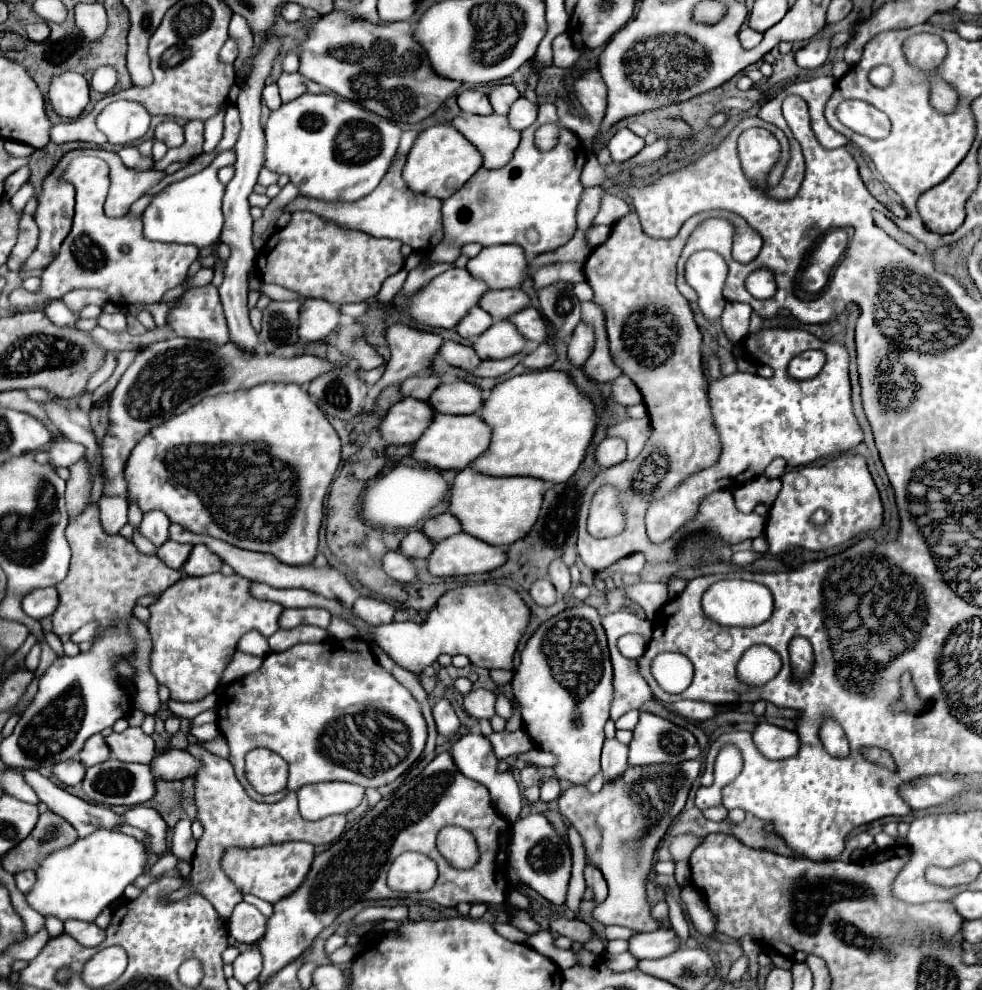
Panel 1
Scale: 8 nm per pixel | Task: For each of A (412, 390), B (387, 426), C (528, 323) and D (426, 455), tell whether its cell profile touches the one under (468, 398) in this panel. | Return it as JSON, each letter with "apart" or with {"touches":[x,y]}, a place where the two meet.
{"A":{"touches":[435,389]},"B":{"touches":[432,406]},"C":"apart","D":{"touches":[456,414]}}

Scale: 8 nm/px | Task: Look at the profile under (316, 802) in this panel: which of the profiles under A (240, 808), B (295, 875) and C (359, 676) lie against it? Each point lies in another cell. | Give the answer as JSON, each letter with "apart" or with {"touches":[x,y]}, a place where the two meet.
{"A":{"touches":[315,820]},"B":"apart","C":{"touches":[331,780]}}

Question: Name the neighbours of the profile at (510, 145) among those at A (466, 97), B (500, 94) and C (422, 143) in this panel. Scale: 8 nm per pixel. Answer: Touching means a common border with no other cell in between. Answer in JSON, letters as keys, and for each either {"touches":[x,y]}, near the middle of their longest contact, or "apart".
{"A":{"touches":[477,114]},"B":{"touches":[499,114]},"C":{"touches":[469,142]}}

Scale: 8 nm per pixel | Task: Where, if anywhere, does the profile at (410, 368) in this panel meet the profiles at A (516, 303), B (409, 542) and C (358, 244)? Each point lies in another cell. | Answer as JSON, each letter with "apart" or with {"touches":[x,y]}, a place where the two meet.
{"A":"apart","B":"apart","C":"apart"}

